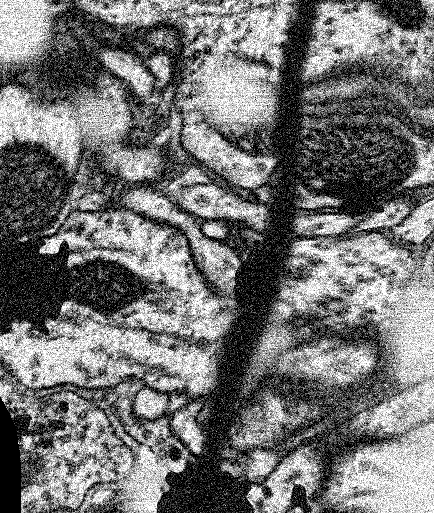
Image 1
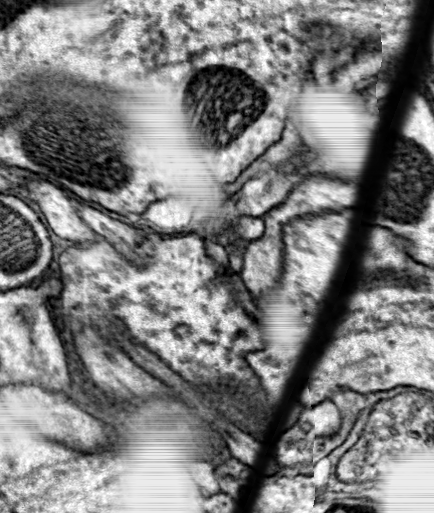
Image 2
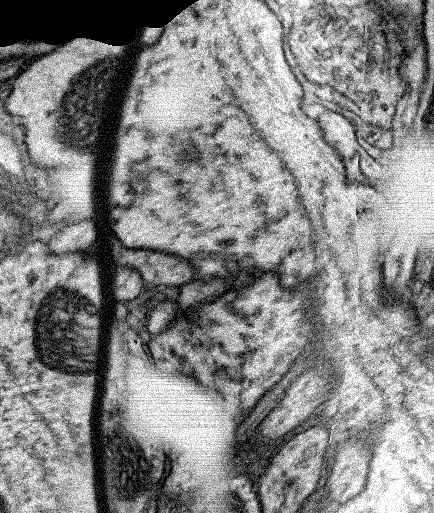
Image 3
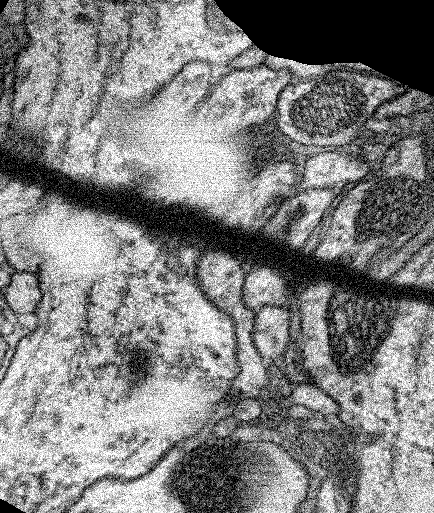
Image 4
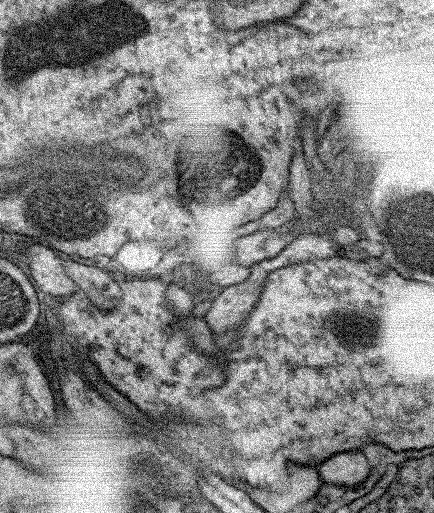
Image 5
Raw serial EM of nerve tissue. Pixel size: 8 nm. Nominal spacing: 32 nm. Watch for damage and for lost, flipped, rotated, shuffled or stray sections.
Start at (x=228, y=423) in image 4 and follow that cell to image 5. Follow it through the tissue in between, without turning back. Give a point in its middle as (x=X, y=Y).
(x=373, y=249)

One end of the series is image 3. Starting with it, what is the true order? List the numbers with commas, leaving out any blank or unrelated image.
3, 4, 5, 2, 1

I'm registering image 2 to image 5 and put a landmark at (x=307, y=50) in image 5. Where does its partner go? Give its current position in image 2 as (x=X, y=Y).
(x=318, y=0)

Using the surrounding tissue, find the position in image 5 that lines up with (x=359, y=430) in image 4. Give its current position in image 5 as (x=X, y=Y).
(x=299, y=127)

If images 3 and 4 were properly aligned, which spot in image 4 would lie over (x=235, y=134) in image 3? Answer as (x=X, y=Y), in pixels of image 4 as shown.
(x=100, y=350)

